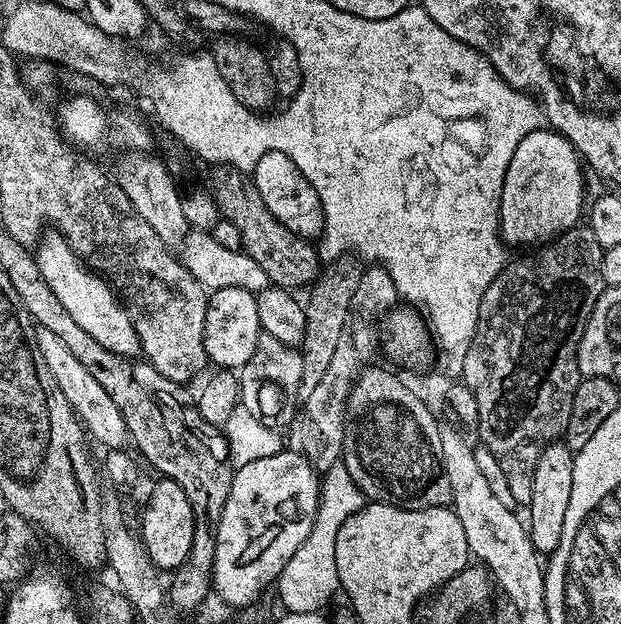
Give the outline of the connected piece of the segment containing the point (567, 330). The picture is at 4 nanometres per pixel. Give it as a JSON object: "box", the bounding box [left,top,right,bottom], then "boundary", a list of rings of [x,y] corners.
{"box":[461,226,604,506],"boundary":[[[588,226],[570,228],[549,244],[543,244],[531,256],[511,259],[502,273],[484,290],[478,311],[478,325],[468,354],[462,359],[461,383],[476,394],[480,410],[478,435],[481,447],[488,449],[492,458],[500,462],[508,490],[512,490],[515,505],[528,506],[532,502],[532,478],[536,462],[546,447],[565,433],[568,414],[572,414],[572,398],[576,386],[584,378],[578,369],[578,344],[584,326],[603,290],[600,262],[604,249]]]}

